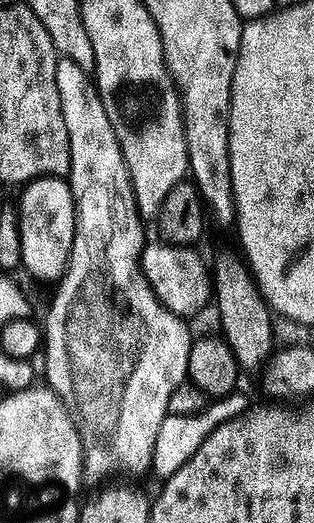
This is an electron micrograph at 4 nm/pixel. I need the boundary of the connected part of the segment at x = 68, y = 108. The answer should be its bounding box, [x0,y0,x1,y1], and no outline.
[44,59,194,486]

